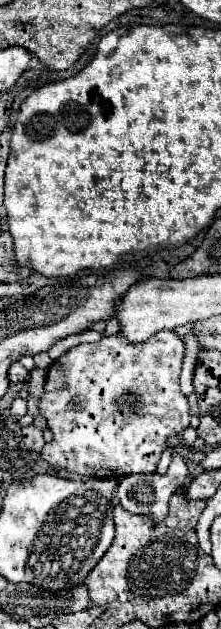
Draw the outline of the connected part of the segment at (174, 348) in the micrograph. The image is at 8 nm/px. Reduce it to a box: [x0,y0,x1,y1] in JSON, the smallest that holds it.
[40,330,190,478]

